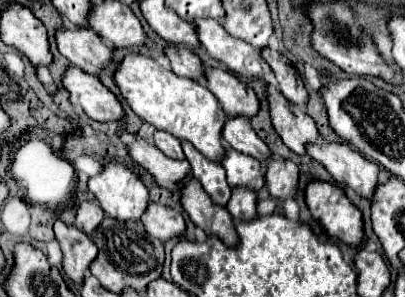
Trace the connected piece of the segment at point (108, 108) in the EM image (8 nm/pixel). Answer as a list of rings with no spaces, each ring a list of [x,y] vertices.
[[[68,67],[64,73],[64,87],[70,93],[70,101],[74,107],[80,107],[90,119],[100,123],[122,123],[124,109],[116,95],[108,91],[98,77],[84,73],[78,67]]]

